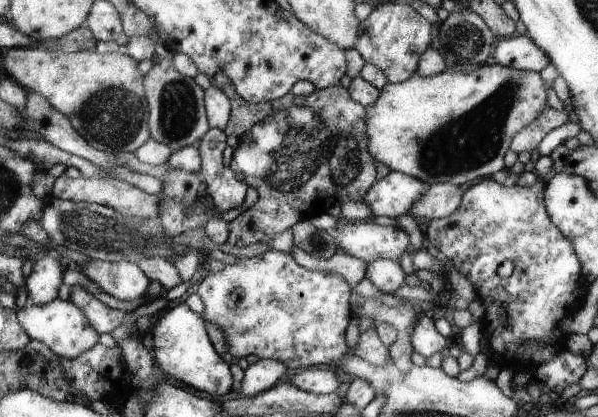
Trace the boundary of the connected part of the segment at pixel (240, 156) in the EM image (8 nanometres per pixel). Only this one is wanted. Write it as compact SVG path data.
M217 73L217 77L210 78L210 84L223 90L232 108L224 130L230 163L235 171L245 175L243 181L259 195L259 201L253 207L249 207L245 213L228 223L228 248L269 242L299 221L312 219L333 205L341 205L347 201L364 201L369 189L376 184L377 163L368 151L369 111L356 102L345 87L329 85L326 89L315 89L307 97L290 92L276 101L252 104L239 97L234 85L224 73Z

